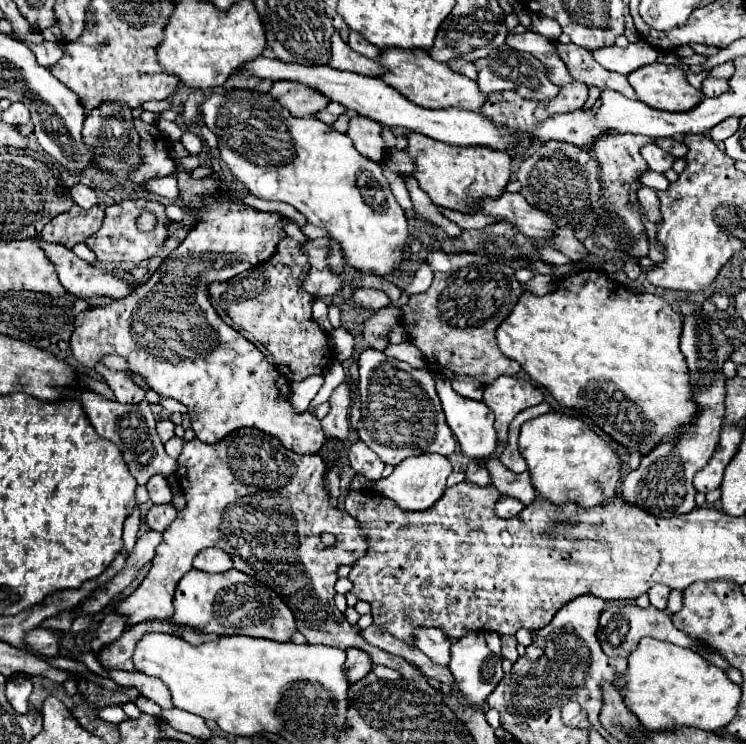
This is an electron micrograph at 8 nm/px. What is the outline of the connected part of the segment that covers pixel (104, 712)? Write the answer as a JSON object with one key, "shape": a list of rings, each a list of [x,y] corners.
{"shape":[[[106,706],[106,708],[100,708],[98,710],[98,716],[104,718],[106,722],[112,722],[112,724],[120,724],[124,720],[128,720],[128,716],[124,714],[124,710],[120,706]]]}

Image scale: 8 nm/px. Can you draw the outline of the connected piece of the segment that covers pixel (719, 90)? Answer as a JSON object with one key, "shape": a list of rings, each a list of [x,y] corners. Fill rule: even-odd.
{"shape":[[[706,78],[702,84],[702,94],[708,98],[716,98],[724,92],[728,92],[728,80],[724,78]]]}

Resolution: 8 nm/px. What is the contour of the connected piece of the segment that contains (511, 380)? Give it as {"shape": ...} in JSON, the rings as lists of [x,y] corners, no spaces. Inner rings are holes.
{"shape":[[[500,376],[496,382],[484,388],[484,400],[482,400],[496,416],[496,432],[500,442],[506,442],[508,438],[508,426],[512,418],[542,402],[542,390],[538,386],[532,386],[532,382],[514,378],[514,376]]]}

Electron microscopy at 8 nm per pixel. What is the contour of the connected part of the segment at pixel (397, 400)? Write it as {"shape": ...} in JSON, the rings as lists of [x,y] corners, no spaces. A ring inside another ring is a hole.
{"shape":[[[364,350],[360,362],[360,402],[362,418],[358,422],[358,436],[370,450],[374,450],[384,464],[396,466],[408,456],[436,452],[450,456],[456,448],[452,430],[448,428],[440,398],[434,388],[434,376],[430,370],[416,370],[406,362],[386,356],[380,350]]]}

